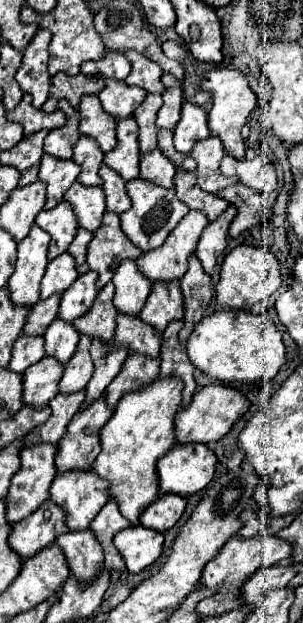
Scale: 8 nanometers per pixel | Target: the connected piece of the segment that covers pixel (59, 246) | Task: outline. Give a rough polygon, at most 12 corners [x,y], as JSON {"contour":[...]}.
{"contour":[[67,201],[43,209],[35,223],[51,235],[49,259],[65,253],[77,233]]}

